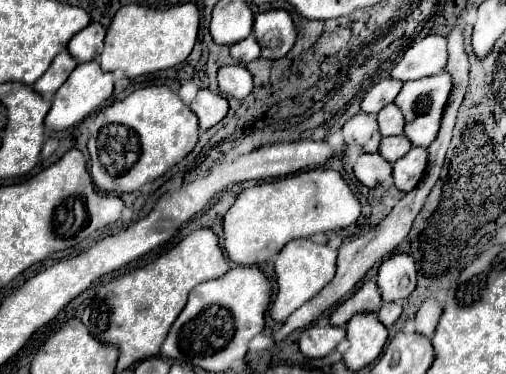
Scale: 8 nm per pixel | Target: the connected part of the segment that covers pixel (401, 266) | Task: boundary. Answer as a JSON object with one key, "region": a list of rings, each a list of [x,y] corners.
{"region":[[[393,253],[389,255],[377,271],[377,285],[381,289],[383,301],[401,301],[415,289],[417,267],[411,255]]]}

